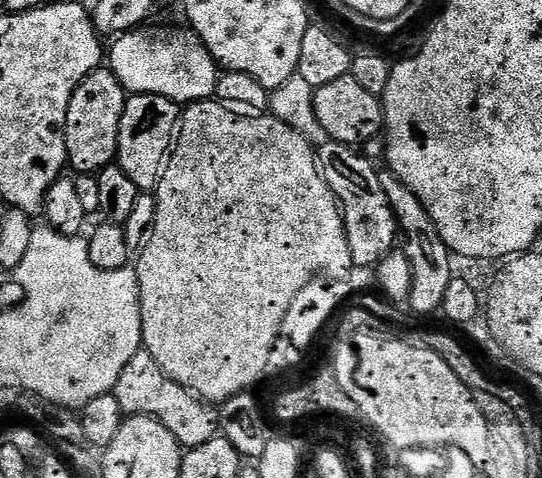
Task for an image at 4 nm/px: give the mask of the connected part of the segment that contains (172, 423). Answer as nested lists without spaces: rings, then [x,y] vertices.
[[[144,348],[131,355],[127,367],[123,367],[123,372],[119,375],[119,383],[115,383],[112,394],[115,399],[119,399],[119,407],[125,417],[154,417],[156,421],[163,423],[163,427],[167,427],[167,431],[171,431],[171,435],[175,435],[175,439],[186,450],[199,447],[220,434],[221,415],[218,406],[198,397],[187,387],[175,383],[175,379],[171,379],[171,375],[167,375],[163,367],[155,363],[155,355],[151,355]]]

